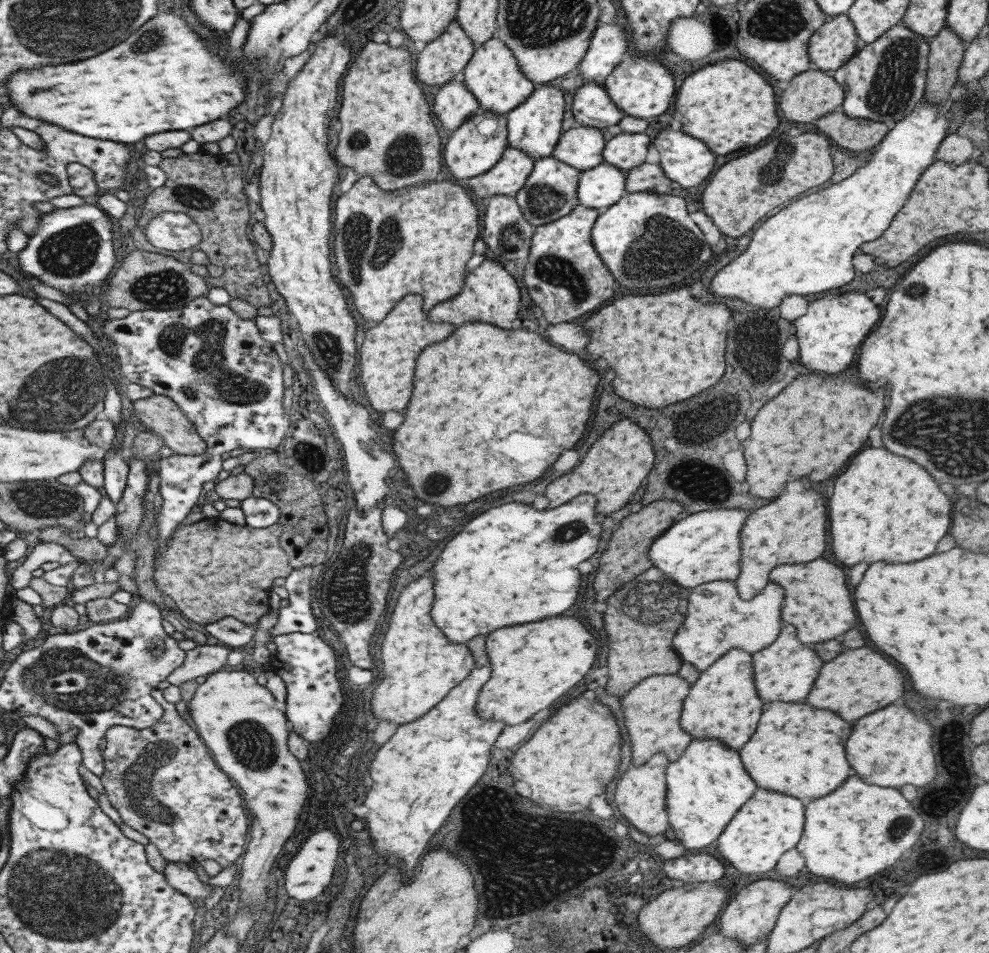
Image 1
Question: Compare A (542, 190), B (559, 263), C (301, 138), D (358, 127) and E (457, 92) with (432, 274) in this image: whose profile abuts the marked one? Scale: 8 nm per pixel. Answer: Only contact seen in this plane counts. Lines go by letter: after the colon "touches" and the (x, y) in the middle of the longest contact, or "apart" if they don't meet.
A: apart
B: apart
C: touches (342, 288)
D: touches (395, 188)
E: apart

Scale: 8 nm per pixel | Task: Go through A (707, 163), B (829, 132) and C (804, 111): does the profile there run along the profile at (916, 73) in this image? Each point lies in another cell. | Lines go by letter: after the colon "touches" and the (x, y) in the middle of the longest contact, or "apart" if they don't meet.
A: apart
B: touches (862, 118)
C: touches (840, 88)

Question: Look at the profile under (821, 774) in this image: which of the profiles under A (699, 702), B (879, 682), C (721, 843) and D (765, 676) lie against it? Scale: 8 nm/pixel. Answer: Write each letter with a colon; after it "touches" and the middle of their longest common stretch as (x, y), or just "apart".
A: touches (754, 730)
B: touches (829, 710)
C: touches (783, 793)
D: touches (784, 701)

